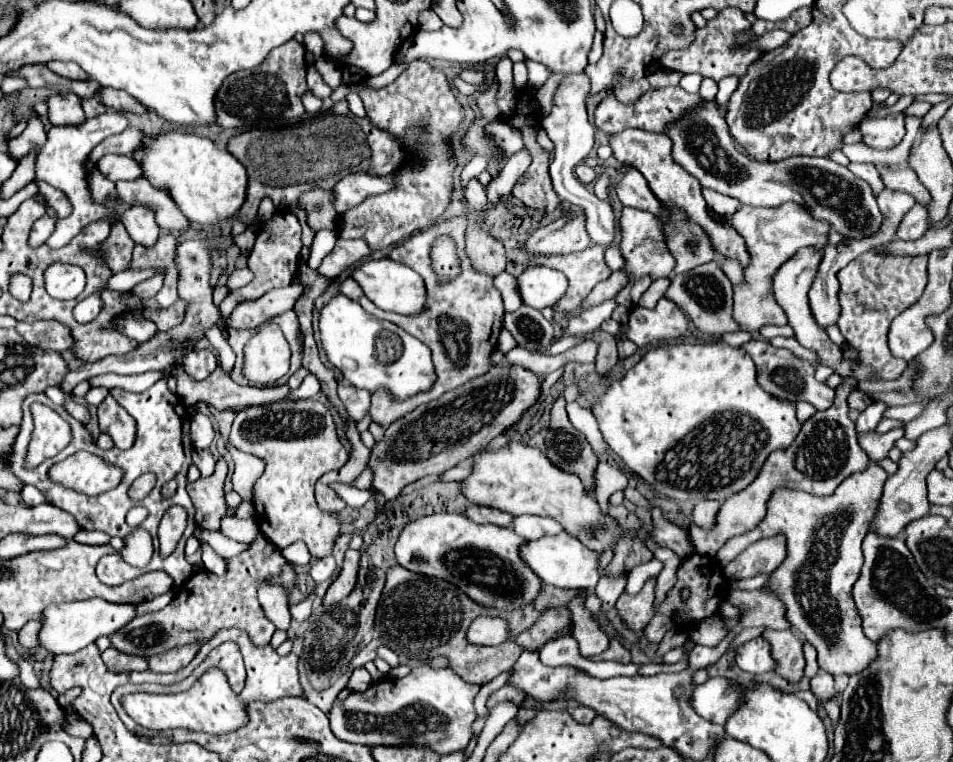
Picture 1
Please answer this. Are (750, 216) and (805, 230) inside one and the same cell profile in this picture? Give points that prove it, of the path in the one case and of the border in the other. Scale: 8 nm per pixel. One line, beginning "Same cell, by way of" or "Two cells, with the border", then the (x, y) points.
Same cell, by way of (776, 223)

